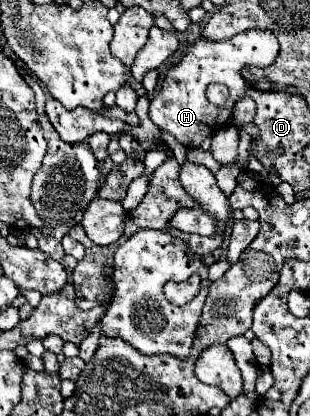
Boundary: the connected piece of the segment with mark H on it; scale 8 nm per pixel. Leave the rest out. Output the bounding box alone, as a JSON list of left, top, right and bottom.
[150,30,278,146]

